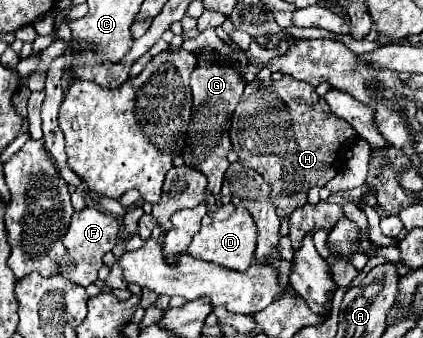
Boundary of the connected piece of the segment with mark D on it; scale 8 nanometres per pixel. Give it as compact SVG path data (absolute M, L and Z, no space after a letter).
M236 209L224 221L212 223L208 227L202 225L190 243L188 255L202 259L202 261L216 263L216 265L224 265L234 271L246 271L254 261L254 249L256 249L256 223L248 211Z

